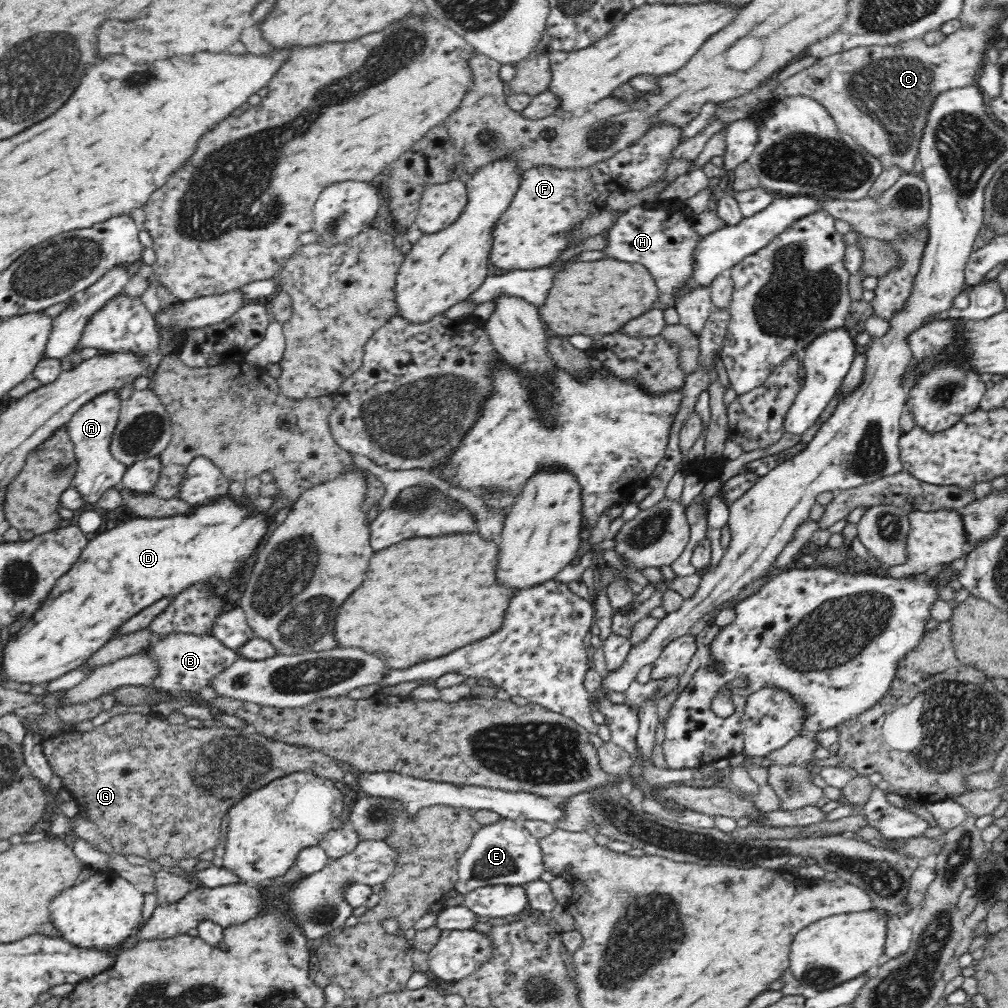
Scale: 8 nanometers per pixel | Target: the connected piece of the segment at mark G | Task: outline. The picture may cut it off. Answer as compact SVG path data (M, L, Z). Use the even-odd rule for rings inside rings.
M150 713L125 714L121 720L104 723L89 732L64 731L60 738L44 738L43 753L46 755L53 771L61 776L63 788L71 793L76 805L81 806L87 818L98 827L100 834L112 846L114 852L126 856L135 854L146 858L148 861L157 860L160 856L170 856L177 861L189 857L196 858L206 850L214 848L220 842L220 832L225 826L223 818L225 818L227 810L234 806L236 802L240 802L247 794L266 786L266 784L277 778L285 777L293 772L313 771L314 774L330 778L335 783L342 781L346 774L346 772L342 771L342 767L338 765L338 762L327 754L314 751L308 747L289 745L288 743L282 743L282 741L272 741L272 739L264 737L260 732L226 726L189 728L183 724L170 725L164 717L150 715Z

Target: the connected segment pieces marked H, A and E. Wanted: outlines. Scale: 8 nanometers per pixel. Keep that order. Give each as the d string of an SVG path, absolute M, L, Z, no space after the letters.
M655 202L629 208L609 228L606 247L608 256L622 262L644 265L650 271L660 291L658 308L674 306L676 290L692 274L692 254L701 240L692 223L692 218L687 218L686 209L681 204L671 204L662 209Z
M106 390L94 396L67 422L67 434L74 443L74 452L78 461L72 487L80 495L82 505L91 506L90 509L96 508L98 500L106 491L114 491L114 488L120 486L121 478L127 469L127 466L116 461L110 452L110 442L117 425L122 402L118 391Z
M501 818L495 824L483 826L459 858L455 889L460 894L468 894L480 886L522 885L540 879L544 865L538 840L521 824L521 820Z

